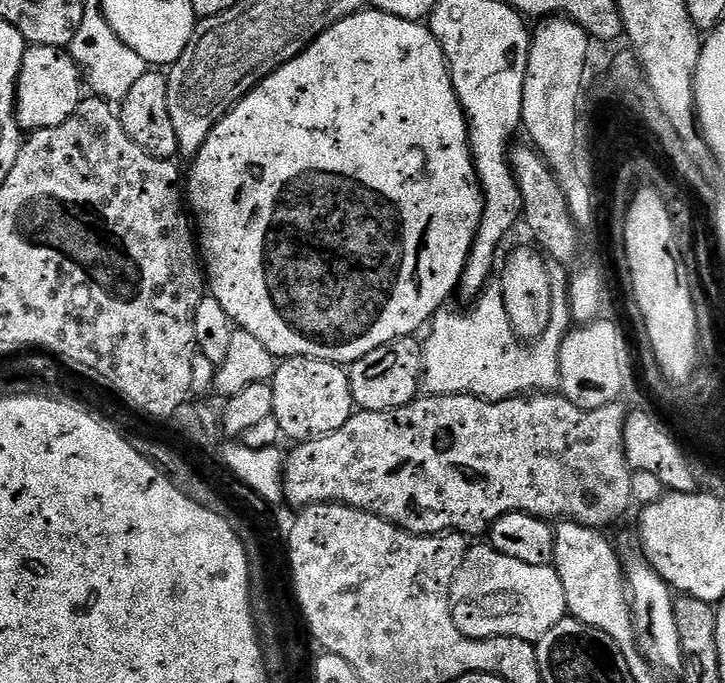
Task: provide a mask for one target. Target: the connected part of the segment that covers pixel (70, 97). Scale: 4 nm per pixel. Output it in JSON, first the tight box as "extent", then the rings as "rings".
{"extent":[16,44,85,133],"rings":[[[37,44],[25,47],[22,70],[16,83],[16,121],[21,129],[34,133],[50,126],[62,126],[62,122],[78,110],[85,92],[80,65],[68,48]]]}

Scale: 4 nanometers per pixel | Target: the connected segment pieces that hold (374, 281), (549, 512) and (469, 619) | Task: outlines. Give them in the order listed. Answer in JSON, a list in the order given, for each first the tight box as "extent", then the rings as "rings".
[{"extent":[186,10,484,366],"rings":[[[365,10],[365,11],[362,11],[362,12],[359,12],[359,13],[358,13],[358,14],[354,14],[354,15],[353,15],[353,16],[351,16],[351,17],[350,17],[350,18],[342,18],[342,19],[341,19],[341,20],[340,20],[340,21],[338,21],[338,22],[337,22],[337,24],[335,24],[335,25],[334,25],[334,26],[330,26],[330,27],[329,27],[329,28],[327,28],[327,29],[326,29],[326,31],[325,31],[325,32],[323,32],[323,33],[322,33],[322,34],[321,34],[321,36],[319,36],[319,37],[318,37],[318,38],[317,38],[317,40],[316,40],[316,41],[315,41],[315,42],[313,42],[313,44],[311,44],[311,46],[309,46],[309,47],[308,47],[308,48],[307,48],[307,49],[306,49],[306,51],[305,51],[305,52],[303,52],[303,53],[302,53],[302,54],[298,54],[298,58],[294,58],[294,59],[293,59],[293,60],[291,60],[291,61],[290,61],[290,62],[286,62],[286,63],[285,63],[285,64],[284,64],[284,65],[283,65],[283,66],[281,66],[281,68],[279,68],[279,69],[278,69],[278,71],[276,71],[276,72],[275,72],[275,73],[274,73],[274,74],[270,74],[270,75],[269,75],[269,76],[267,76],[267,77],[266,77],[266,78],[265,78],[265,80],[263,80],[263,81],[262,81],[262,83],[260,83],[260,84],[259,84],[259,86],[257,86],[257,87],[256,87],[256,88],[255,88],[255,89],[254,89],[254,91],[252,91],[252,92],[251,92],[251,93],[250,93],[250,94],[246,94],[246,98],[242,98],[242,99],[241,99],[241,100],[239,100],[239,102],[237,102],[237,103],[236,103],[236,104],[235,104],[235,105],[234,105],[234,107],[232,107],[232,108],[231,108],[231,110],[230,110],[230,111],[229,111],[229,112],[227,112],[227,113],[226,113],[226,114],[225,114],[225,116],[224,116],[224,117],[223,117],[223,118],[222,118],[222,119],[221,119],[221,120],[219,120],[219,122],[218,122],[218,123],[217,123],[217,124],[216,124],[216,125],[215,125],[215,126],[214,126],[214,130],[210,130],[210,138],[206,138],[206,142],[205,142],[205,143],[204,143],[204,145],[203,145],[203,146],[202,146],[202,150],[201,150],[201,151],[200,151],[200,153],[199,153],[199,154],[198,154],[198,155],[196,155],[196,156],[195,156],[195,157],[194,157],[194,159],[193,159],[193,160],[192,160],[192,161],[191,161],[191,164],[192,164],[192,169],[190,169],[190,170],[189,170],[189,172],[186,172],[186,200],[187,200],[187,203],[188,203],[188,204],[189,204],[189,205],[190,205],[190,212],[191,212],[191,215],[192,215],[192,216],[193,216],[193,217],[194,217],[194,228],[195,228],[195,231],[196,231],[196,232],[197,232],[197,233],[198,233],[198,248],[199,248],[199,251],[200,251],[200,252],[201,252],[201,253],[202,253],[202,264],[203,264],[203,267],[204,267],[204,268],[205,268],[205,269],[206,269],[206,284],[207,284],[207,287],[208,287],[208,288],[209,288],[209,289],[210,289],[210,294],[211,294],[211,296],[213,296],[213,298],[214,298],[214,299],[216,299],[216,301],[217,301],[217,302],[218,302],[218,306],[222,306],[222,310],[226,310],[226,314],[227,314],[227,315],[228,315],[228,316],[229,316],[229,318],[230,318],[230,319],[232,319],[232,323],[233,323],[233,325],[235,325],[235,327],[236,327],[236,328],[237,328],[237,329],[239,329],[239,331],[242,331],[242,332],[249,332],[249,333],[250,333],[250,334],[254,334],[254,338],[258,338],[258,342],[262,342],[262,346],[266,346],[266,350],[270,350],[270,351],[271,351],[271,352],[273,352],[273,354],[274,354],[274,355],[275,355],[275,356],[277,356],[277,358],[287,358],[287,357],[289,357],[289,356],[309,356],[309,357],[310,357],[310,358],[322,358],[322,359],[323,359],[323,360],[329,360],[329,361],[330,361],[330,362],[334,362],[334,363],[335,363],[335,364],[339,364],[339,365],[341,365],[341,366],[350,366],[350,365],[352,365],[352,363],[354,363],[354,362],[355,362],[355,361],[356,361],[356,360],[357,360],[357,359],[358,359],[358,358],[362,358],[362,357],[363,357],[363,356],[365,356],[365,355],[366,355],[366,354],[370,354],[370,350],[378,350],[378,346],[382,346],[382,345],[383,345],[383,344],[385,344],[385,343],[386,343],[386,342],[394,342],[394,341],[395,341],[395,340],[397,340],[397,339],[398,339],[398,338],[402,338],[402,337],[403,337],[403,336],[411,336],[411,335],[413,335],[413,334],[416,334],[416,333],[419,333],[419,331],[418,331],[418,330],[419,330],[419,328],[420,328],[420,327],[422,327],[422,326],[423,326],[423,324],[424,324],[424,323],[425,323],[425,324],[424,324],[424,327],[425,327],[425,325],[427,325],[427,324],[428,324],[428,323],[429,323],[429,321],[431,321],[431,320],[432,320],[432,319],[433,319],[433,317],[435,317],[435,315],[436,315],[436,313],[437,313],[437,312],[439,312],[439,311],[441,311],[441,309],[443,309],[443,308],[444,308],[444,307],[445,307],[445,305],[447,305],[447,304],[444,304],[444,303],[446,303],[446,302],[447,302],[447,300],[448,300],[448,299],[450,299],[450,298],[451,298],[451,296],[452,296],[452,292],[453,292],[453,296],[454,296],[454,293],[455,293],[455,292],[456,292],[456,291],[457,291],[457,289],[459,289],[459,286],[460,286],[460,279],[461,279],[461,278],[462,278],[462,274],[463,274],[463,273],[464,273],[464,271],[465,271],[465,270],[466,270],[466,262],[467,262],[467,261],[468,261],[468,259],[469,259],[469,258],[470,258],[470,250],[471,250],[471,249],[472,249],[472,247],[473,247],[473,246],[474,246],[474,238],[475,238],[475,237],[476,237],[476,235],[477,235],[477,234],[478,234],[478,230],[479,230],[479,229],[480,229],[480,223],[481,223],[481,222],[482,222],[482,214],[483,214],[483,213],[484,213],[484,192],[483,192],[483,191],[482,191],[482,190],[481,190],[481,189],[480,189],[480,179],[478,179],[478,177],[477,177],[477,176],[476,176],[476,167],[475,167],[475,166],[474,166],[474,162],[473,162],[473,161],[472,161],[472,151],[471,151],[471,150],[470,150],[470,146],[469,146],[469,145],[468,145],[468,119],[466,119],[466,117],[465,117],[465,116],[464,116],[464,108],[463,108],[463,107],[462,107],[462,106],[461,106],[461,105],[460,105],[460,99],[459,99],[459,98],[458,98],[458,94],[457,94],[457,93],[456,93],[456,91],[455,91],[455,90],[454,90],[454,82],[453,82],[453,81],[452,81],[452,75],[451,75],[451,74],[450,74],[450,70],[449,70],[449,69],[448,69],[448,59],[446,59],[446,58],[445,58],[445,57],[444,57],[444,51],[443,51],[443,50],[442,50],[442,46],[441,46],[441,45],[440,45],[440,44],[439,44],[439,42],[437,42],[437,41],[436,41],[436,39],[435,39],[435,38],[434,38],[434,34],[433,34],[433,33],[432,33],[432,32],[431,32],[431,30],[430,30],[430,29],[429,29],[429,28],[428,28],[428,27],[426,27],[426,26],[425,26],[425,25],[424,25],[424,24],[423,24],[423,23],[420,23],[420,22],[417,22],[417,21],[415,21],[415,20],[403,20],[403,19],[402,19],[402,18],[398,18],[398,17],[397,17],[397,16],[395,16],[395,15],[394,15],[394,14],[386,14],[386,13],[385,13],[385,12],[378,12],[378,11],[375,11],[375,10]]]},{"extent":[284,394,633,538],"rings":[[[435,394],[425,395],[423,398],[417,398],[411,404],[395,408],[394,410],[386,410],[385,412],[361,412],[357,411],[346,422],[346,426],[342,426],[342,430],[334,430],[325,436],[315,436],[312,440],[306,440],[295,445],[296,448],[291,453],[287,453],[284,462],[284,500],[287,503],[293,504],[293,509],[299,510],[309,508],[312,504],[349,504],[352,508],[361,508],[367,512],[378,514],[382,519],[388,520],[392,524],[397,524],[399,528],[404,528],[407,532],[412,532],[416,536],[439,536],[441,532],[462,532],[469,538],[475,536],[483,537],[491,528],[492,523],[498,518],[502,518],[511,512],[525,512],[531,516],[539,516],[540,519],[549,522],[563,522],[565,520],[573,520],[576,524],[581,524],[587,528],[607,529],[607,524],[612,524],[615,520],[620,520],[627,514],[628,508],[633,507],[632,495],[630,494],[630,478],[633,470],[628,465],[626,458],[626,450],[624,449],[624,424],[630,415],[629,409],[623,403],[607,404],[606,406],[598,406],[597,408],[579,408],[574,401],[569,400],[563,394],[521,394],[513,396],[511,400],[485,400],[483,396],[437,396]]]},{"extent":[452,543,566,642],"rings":[[[480,543],[477,548],[469,547],[452,583],[452,617],[462,634],[475,640],[509,636],[535,642],[566,619],[566,590],[562,590],[562,578],[555,567],[530,566],[530,562],[506,558],[487,543]]]}]

